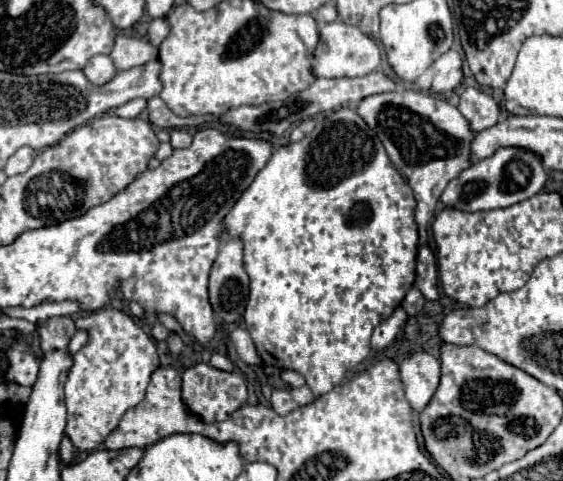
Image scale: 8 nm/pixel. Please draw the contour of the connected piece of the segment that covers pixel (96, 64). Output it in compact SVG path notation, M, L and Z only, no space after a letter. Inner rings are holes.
M97 55L97 57L89 59L89 65L85 65L83 73L93 85L105 85L107 81L111 81L115 77L117 69L109 55Z

